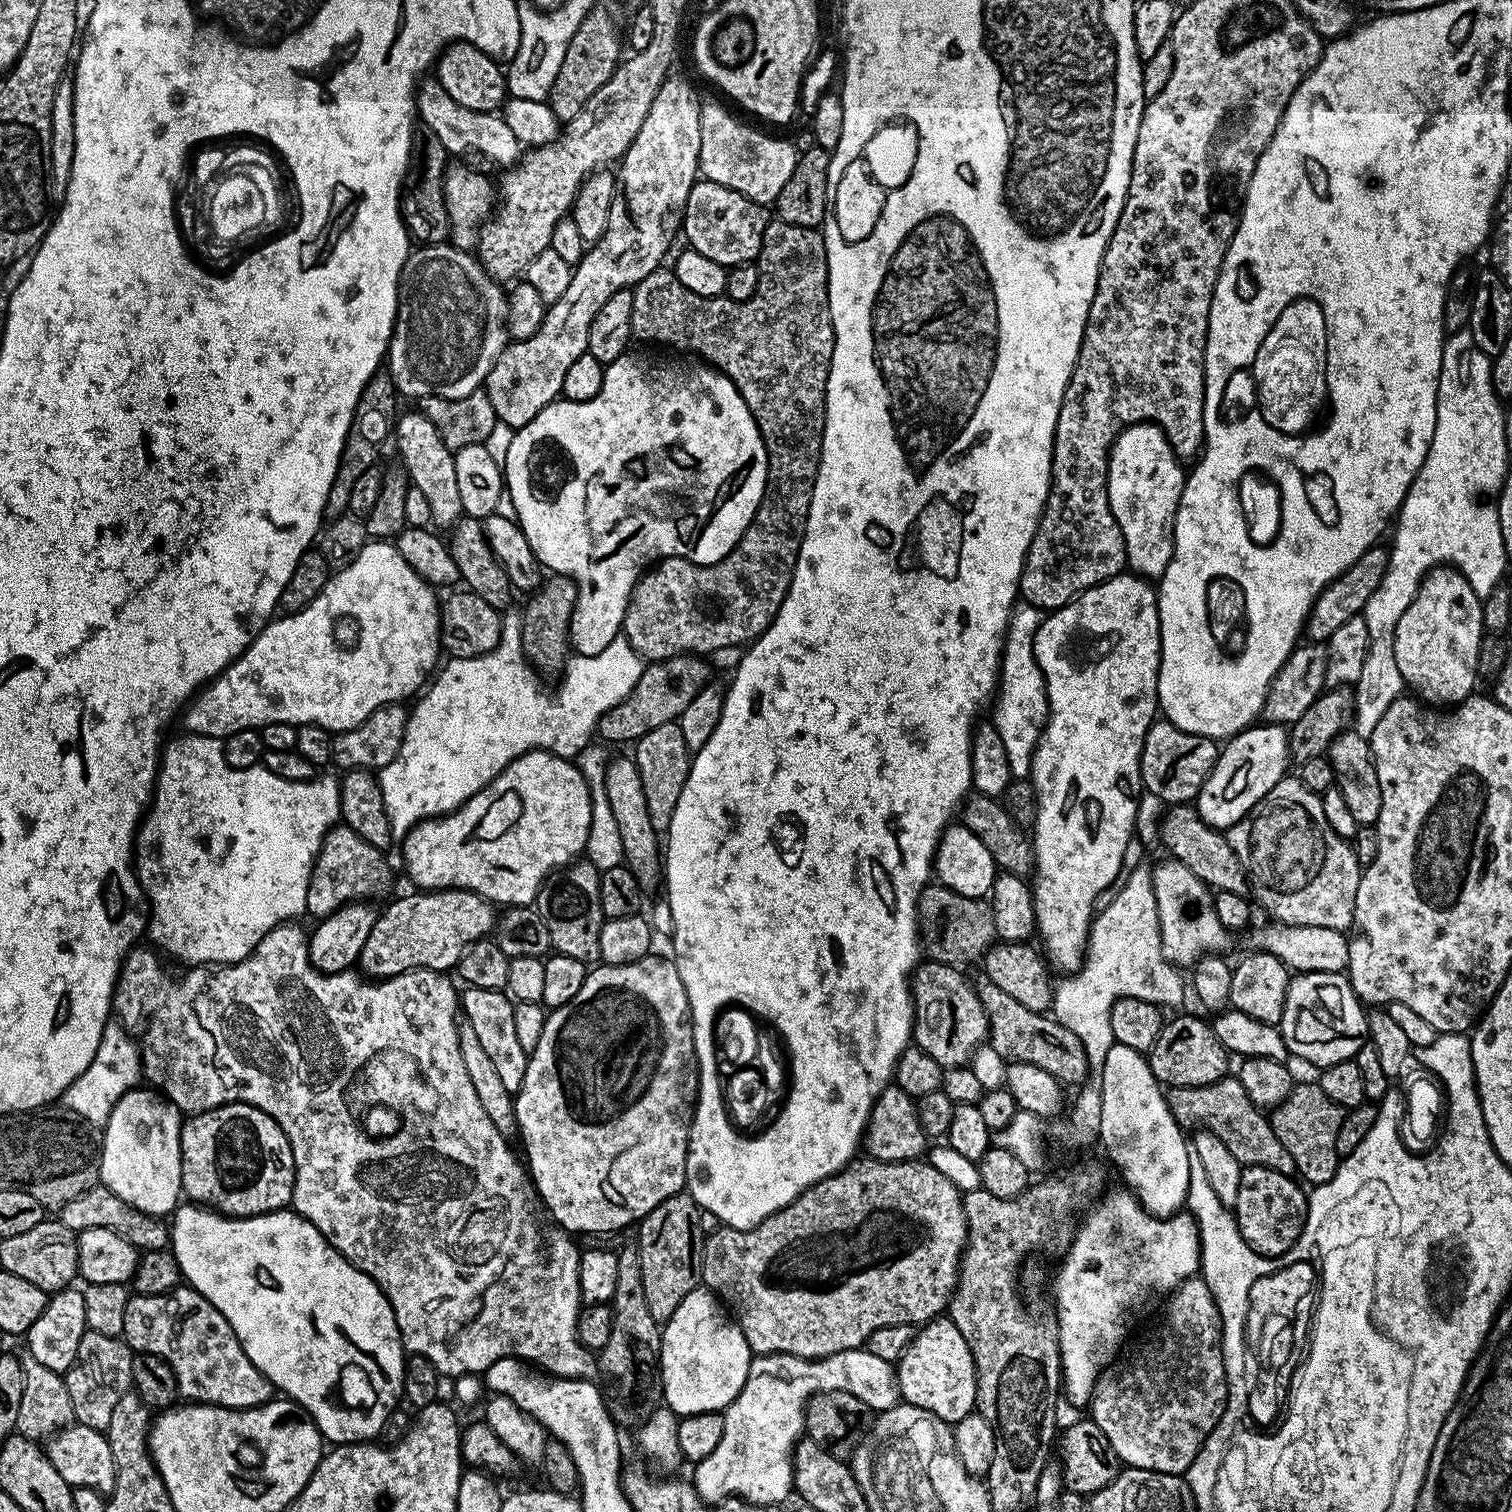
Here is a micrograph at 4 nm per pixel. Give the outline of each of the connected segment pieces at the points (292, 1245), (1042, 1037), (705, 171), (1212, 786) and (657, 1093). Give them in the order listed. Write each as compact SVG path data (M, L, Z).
M184 1202L170 1216L170 1251L178 1262L180 1275L186 1281L187 1287L202 1294L202 1298L209 1300L220 1311L222 1318L230 1322L230 1330L234 1330L242 1350L246 1350L246 1358L250 1358L250 1362L258 1366L260 1373L272 1383L277 1393L299 1404L312 1417L316 1429L327 1443L329 1440L329 1445L372 1442L379 1437L388 1416L401 1403L404 1390L406 1353L404 1343L400 1341L396 1315L384 1291L365 1272L354 1267L309 1220L292 1210L237 1218L225 1216L211 1207L201 1206L195 1202Z
M977 979L974 987L988 1015L988 1040L1004 1061L1038 1066L1038 1070L1046 1070L1046 1074L1064 1086L1079 1086L1084 1082L1090 1069L1086 1050L1082 1042L1078 1042L1078 1034L1066 1030L1066 1026L1059 1024L1051 1015L1026 1010L1018 998L1010 998L1006 990L998 990L990 979Z
M720 104L700 105L700 125L702 126L702 146L700 147L700 167L703 179L713 180L738 194L748 196L756 204L771 205L782 194L782 186L794 174L796 147L791 139L779 140L767 136L740 120L735 120Z
M1260 722L1231 737L1221 747L1214 770L1196 795L1194 807L1200 819L1212 828L1233 828L1267 792L1274 790L1277 782L1285 779L1287 772L1284 771L1290 767L1288 735L1287 727Z
M649 954L643 956L638 962L630 962L629 964L605 964L593 967L588 973L586 982L582 982L582 990L578 990L578 994L574 994L574 998L570 998L570 1002L566 1002L566 1006L558 1006L551 1009L547 1013L544 1025L542 1026L542 1038L538 1038L538 1046L528 1057L528 1065L526 1066L526 1078L522 1078L522 1086L519 1092L515 1093L516 1101L516 1126L518 1129L519 1139L524 1139L524 1152L528 1155L526 1160L526 1168L530 1173L531 1183L534 1185L535 1191L544 1199L546 1207L552 1211L552 1216L557 1220L559 1227L569 1234L577 1234L576 1232L616 1232L619 1228L624 1228L627 1224L635 1225L650 1214L650 1210L654 1210L654 1206L658 1206L666 1198L670 1198L674 1194L685 1191L686 1188L686 1158L688 1157L688 1135L692 1129L692 1115L696 1112L696 1094L700 1090L700 1068L696 1065L696 1047L694 1046L694 1038L692 1037L692 1011L688 1005L688 995L686 994L686 986L682 986L682 978L678 974L675 963L671 959L663 960L657 954Z

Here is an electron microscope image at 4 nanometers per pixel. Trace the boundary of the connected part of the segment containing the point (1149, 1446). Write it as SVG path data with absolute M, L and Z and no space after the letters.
M1202 1278L1182 1281L1165 1300L1168 1301L1164 1304L1164 1321L1161 1322L1156 1337L1146 1341L1121 1368L1116 1368L1113 1372L1101 1371L1100 1376L1096 1379L1096 1388L1092 1391L1090 1418L1102 1430L1102 1434L1106 1434L1110 1446L1114 1446L1114 1454L1119 1458L1121 1465L1171 1476L1183 1476L1185 1470L1190 1466L1190 1462L1194 1462L1198 1450L1202 1450L1202 1442L1206 1442L1206 1434L1210 1434L1210 1430L1214 1430L1214 1426L1218 1426L1218 1418L1222 1418L1222 1410L1226 1410L1228 1387L1226 1386L1226 1366L1222 1362L1222 1342L1220 1341L1222 1318L1218 1314L1218 1306L1210 1294L1210 1286L1206 1286L1206 1282Z

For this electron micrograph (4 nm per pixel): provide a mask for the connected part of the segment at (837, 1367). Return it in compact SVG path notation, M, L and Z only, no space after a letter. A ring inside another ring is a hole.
M851 1348L838 1354L824 1356L821 1360L803 1360L800 1356L790 1354L774 1354L773 1356L756 1356L750 1362L750 1370L738 1398L729 1408L725 1408L724 1429L722 1439L714 1454L710 1458L702 1458L695 1465L696 1480L694 1487L701 1500L715 1506L721 1500L730 1496L738 1496L741 1500L748 1500L752 1504L783 1505L782 1502L789 1495L793 1495L792 1486L792 1450L797 1440L805 1435L804 1405L812 1396L819 1392L845 1392L854 1394L866 1406L882 1413L893 1408L898 1402L896 1373L893 1365L882 1358L874 1358L864 1348Z

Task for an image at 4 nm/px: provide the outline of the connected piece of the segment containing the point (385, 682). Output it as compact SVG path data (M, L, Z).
M373 539L365 544L363 550L358 554L358 558L354 558L354 562L350 562L345 568L339 569L329 579L328 585L320 591L318 598L314 598L314 602L310 602L310 606L306 606L301 612L281 615L281 620L279 618L273 619L256 635L254 642L248 645L247 650L231 666L225 668L183 709L184 724L188 727L185 729L198 736L223 738L243 728L258 730L270 722L286 722L297 726L317 724L335 734L345 732L362 722L366 722L366 718L370 718L370 714L374 714L374 710L383 708L386 704L411 701L429 683L430 677L438 668L436 659L442 656L440 642L440 610L442 604L439 599L436 601L436 592L437 589L428 581L423 580L406 562L406 558L402 558L402 554L398 554L395 543Z

